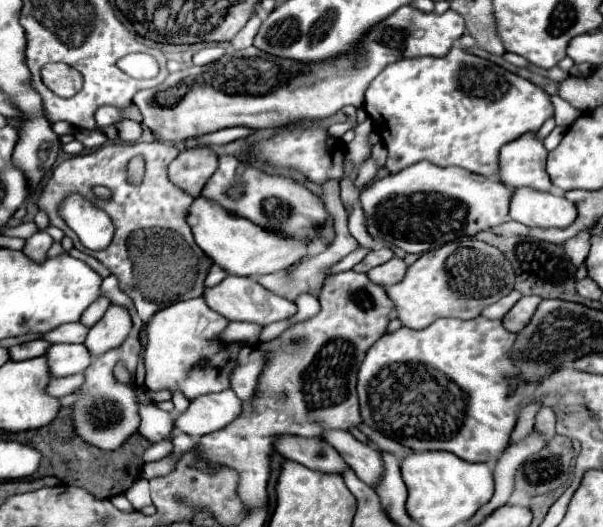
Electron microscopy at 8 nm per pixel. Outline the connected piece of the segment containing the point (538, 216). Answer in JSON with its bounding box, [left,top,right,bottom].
[510,187,576,227]

